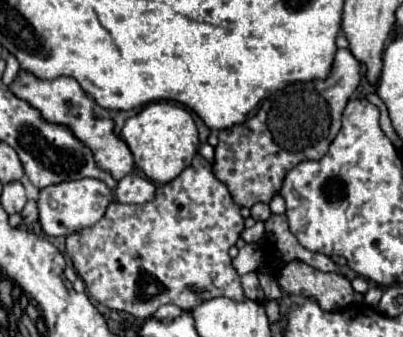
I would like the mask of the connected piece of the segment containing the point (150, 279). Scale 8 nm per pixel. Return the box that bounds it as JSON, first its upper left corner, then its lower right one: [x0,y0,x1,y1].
[67,156,245,320]

